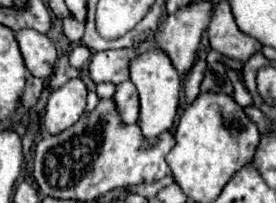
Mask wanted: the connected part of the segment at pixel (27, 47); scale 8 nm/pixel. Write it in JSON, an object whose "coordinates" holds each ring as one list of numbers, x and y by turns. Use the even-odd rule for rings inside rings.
{"coordinates":[[20,29,16,31,16,41,20,45,28,71,40,79,48,79,58,59,52,39,34,29]]}

